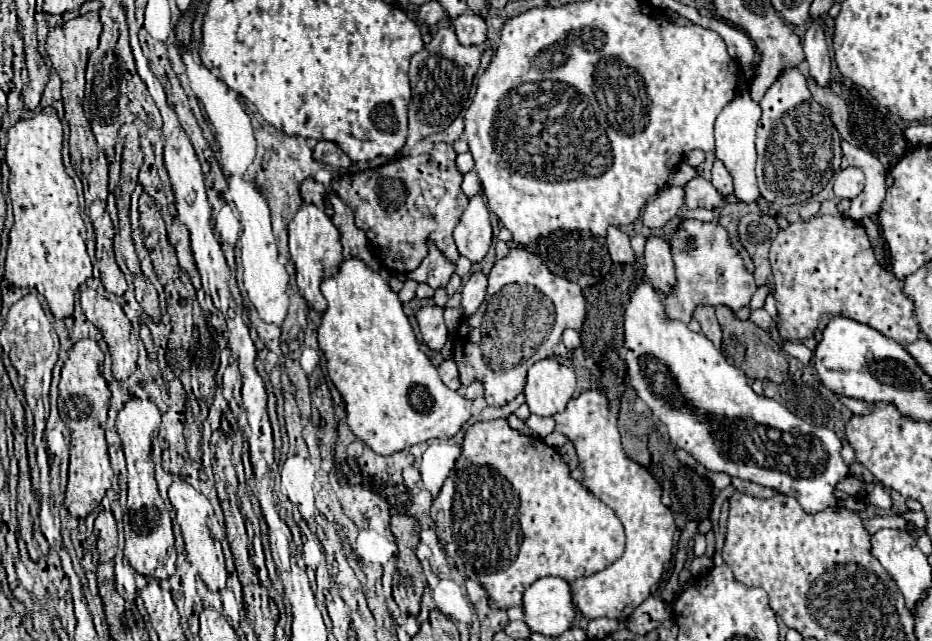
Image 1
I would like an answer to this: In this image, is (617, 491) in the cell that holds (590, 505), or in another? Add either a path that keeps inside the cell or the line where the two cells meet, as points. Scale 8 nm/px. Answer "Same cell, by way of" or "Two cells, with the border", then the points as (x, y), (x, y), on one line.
Two cells, with the border (625, 549), (625, 531), (622, 522), (614, 513), (614, 510), (601, 499), (598, 499), (587, 487), (584, 487), (581, 481)

